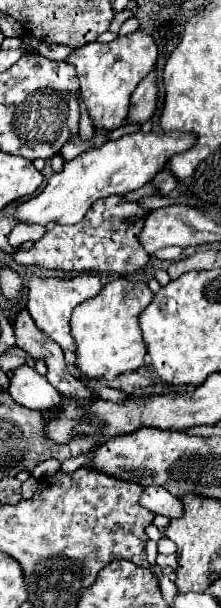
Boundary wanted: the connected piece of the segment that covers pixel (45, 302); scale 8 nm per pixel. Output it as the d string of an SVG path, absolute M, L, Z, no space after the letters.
M78 275L74 279L42 279L42 277L32 277L26 281L28 285L28 311L36 323L36 327L46 333L52 341L56 341L64 351L76 351L76 343L72 341L70 335L70 315L72 309L92 297L96 297L102 289L100 281L96 275Z

